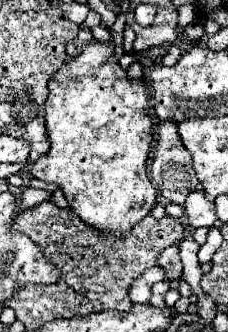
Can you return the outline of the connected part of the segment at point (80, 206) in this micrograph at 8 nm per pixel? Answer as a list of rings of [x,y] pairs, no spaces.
[[[114,41],[84,43],[82,53],[64,63],[48,83],[46,129],[52,149],[32,165],[32,175],[56,183],[64,191],[70,209],[96,229],[126,233],[142,221],[156,205],[156,189],[152,187],[146,171],[146,159],[152,145],[152,117],[150,117],[150,91],[144,79],[130,79],[114,57]]]

